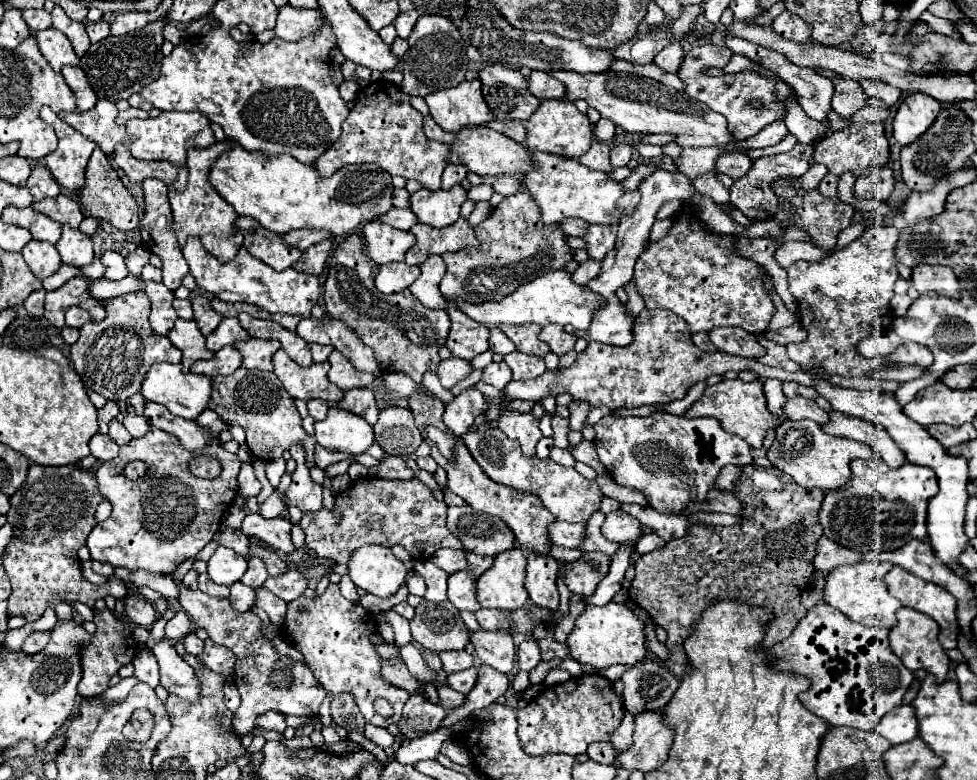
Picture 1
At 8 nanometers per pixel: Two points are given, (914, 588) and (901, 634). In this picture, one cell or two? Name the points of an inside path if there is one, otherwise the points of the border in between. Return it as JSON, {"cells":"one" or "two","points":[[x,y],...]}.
{"cells":"two","points":[[902,607],[912,608],[917,612],[931,616],[939,624],[940,632],[938,639],[946,651]]}

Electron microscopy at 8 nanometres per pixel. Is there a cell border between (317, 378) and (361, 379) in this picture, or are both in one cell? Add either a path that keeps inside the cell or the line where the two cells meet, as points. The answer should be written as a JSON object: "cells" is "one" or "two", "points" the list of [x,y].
{"cells":"two","points":[[328,361],[330,364],[330,370],[327,374],[327,380],[329,380],[331,384],[335,384],[337,388],[340,388],[344,391]]}

